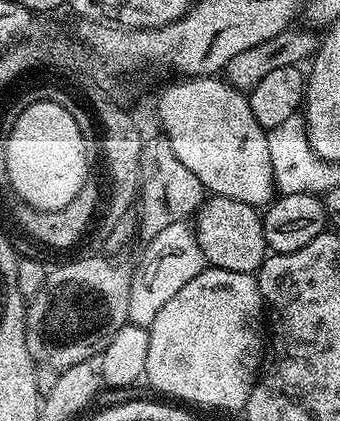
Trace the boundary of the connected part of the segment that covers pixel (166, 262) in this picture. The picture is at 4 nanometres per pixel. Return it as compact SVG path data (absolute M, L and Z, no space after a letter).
M183 220L175 222L175 226L167 226L167 230L159 230L159 234L155 234L155 238L144 247L141 261L137 268L135 264L131 272L128 323L148 326L153 323L155 314L163 310L167 301L175 298L175 294L179 294L179 290L183 290L191 278L205 271L207 261L197 241L196 231Z

